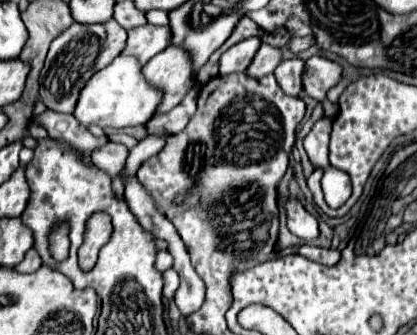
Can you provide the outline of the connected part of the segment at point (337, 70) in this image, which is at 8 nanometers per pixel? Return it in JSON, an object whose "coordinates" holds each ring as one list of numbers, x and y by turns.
{"coordinates":[[311,57,305,63,303,89,307,95,317,99,325,107,325,117,332,118,338,113,338,104,333,104,327,99,327,91,341,81,341,75,343,67,325,57]]}

